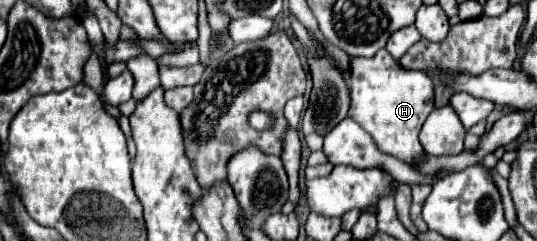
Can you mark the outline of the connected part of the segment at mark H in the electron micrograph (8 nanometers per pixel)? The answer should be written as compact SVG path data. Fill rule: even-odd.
M385 49L373 57L353 57L349 63L351 109L349 117L359 123L383 153L389 153L409 165L425 153L417 139L421 125L433 111L433 83L423 71L407 71Z

